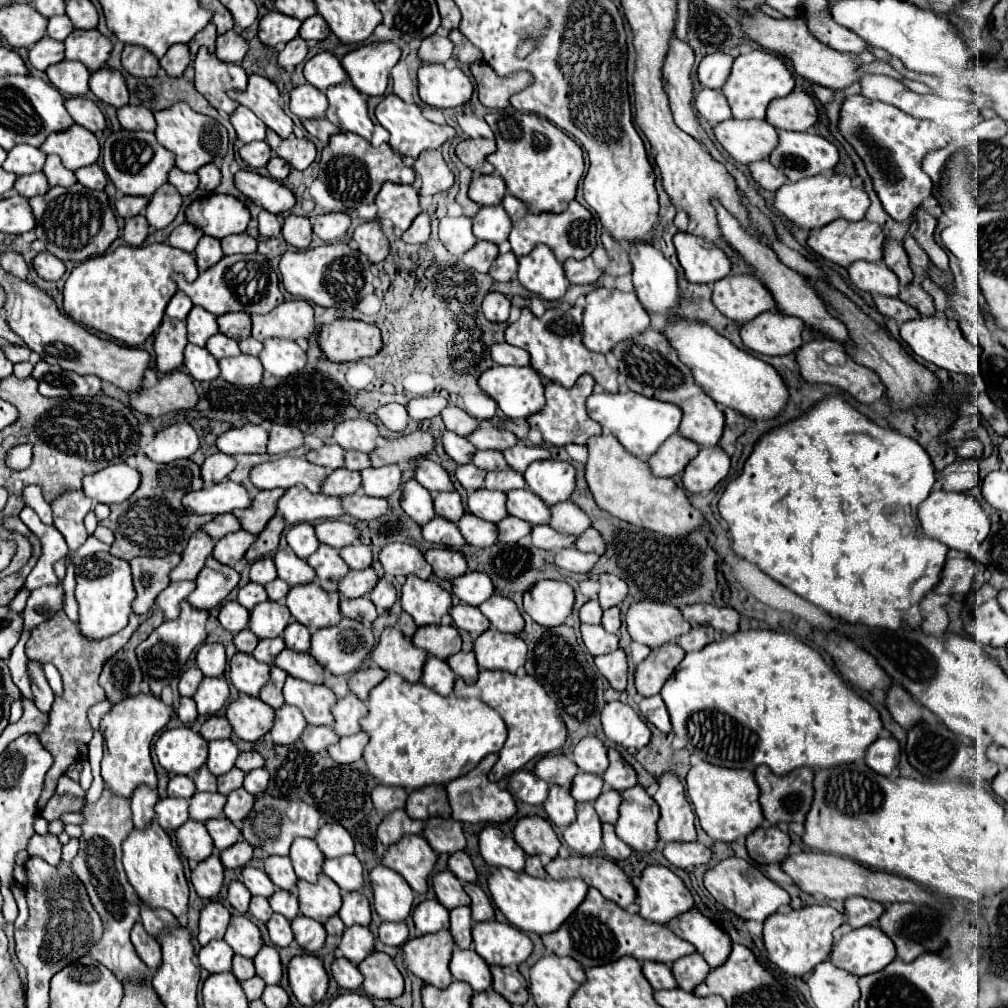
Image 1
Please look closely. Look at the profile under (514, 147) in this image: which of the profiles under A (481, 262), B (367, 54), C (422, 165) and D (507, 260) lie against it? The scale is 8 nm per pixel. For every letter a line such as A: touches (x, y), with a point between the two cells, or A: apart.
A: apart
B: apart
C: apart
D: apart

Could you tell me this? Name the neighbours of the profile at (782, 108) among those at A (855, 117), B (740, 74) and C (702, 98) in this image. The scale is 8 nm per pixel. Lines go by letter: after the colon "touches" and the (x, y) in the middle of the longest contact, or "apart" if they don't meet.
A: apart
B: touches (775, 99)
C: apart

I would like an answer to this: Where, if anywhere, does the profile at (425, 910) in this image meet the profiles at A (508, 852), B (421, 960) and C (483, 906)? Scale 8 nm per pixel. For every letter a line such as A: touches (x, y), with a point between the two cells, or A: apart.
A: apart
B: touches (433, 932)
C: apart

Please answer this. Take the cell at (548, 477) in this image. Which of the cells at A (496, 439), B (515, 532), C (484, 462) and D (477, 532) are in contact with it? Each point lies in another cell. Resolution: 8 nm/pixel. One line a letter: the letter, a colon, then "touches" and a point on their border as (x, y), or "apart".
A: apart
B: apart
C: apart
D: apart

